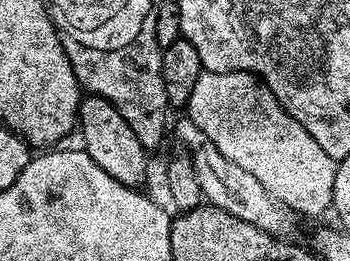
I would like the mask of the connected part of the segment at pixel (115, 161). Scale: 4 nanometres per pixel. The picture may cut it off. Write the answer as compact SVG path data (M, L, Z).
M87 94L78 104L78 122L77 126L82 127L81 146L116 181L123 183L125 187L135 189L141 188L142 182L146 179L146 155L147 148L140 145L136 133L132 133L132 125L120 117L116 105L99 95Z

